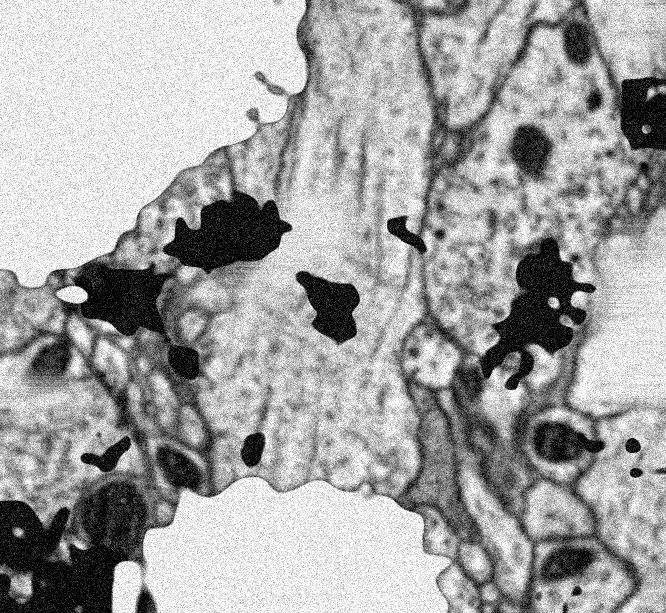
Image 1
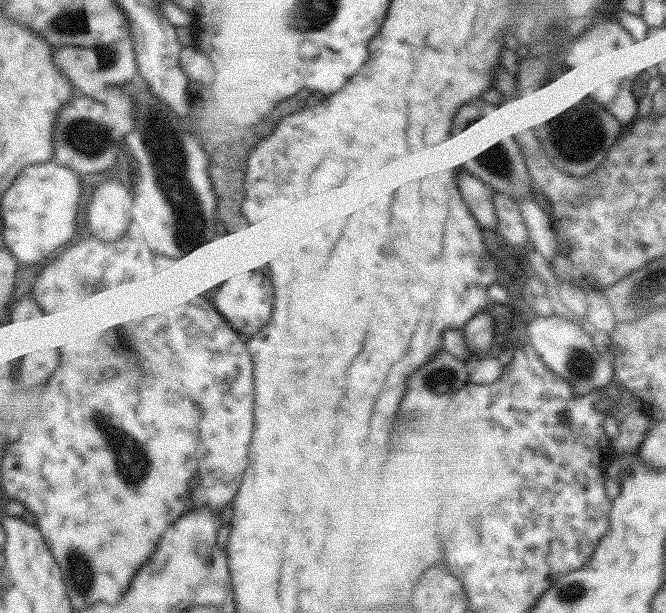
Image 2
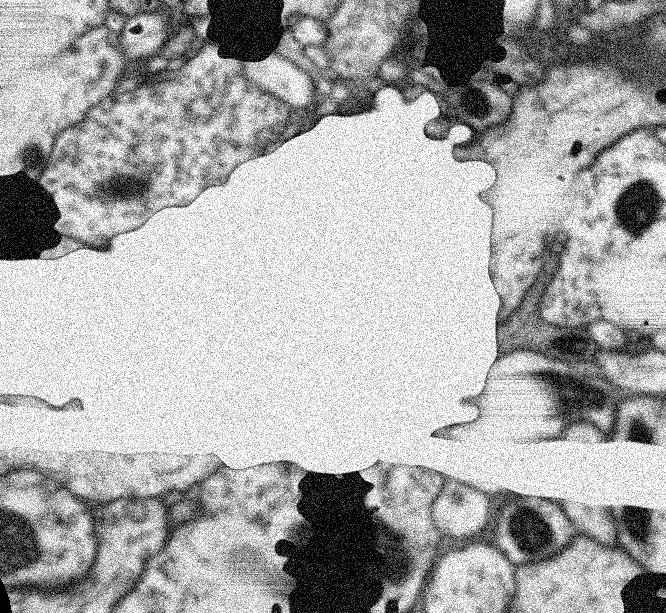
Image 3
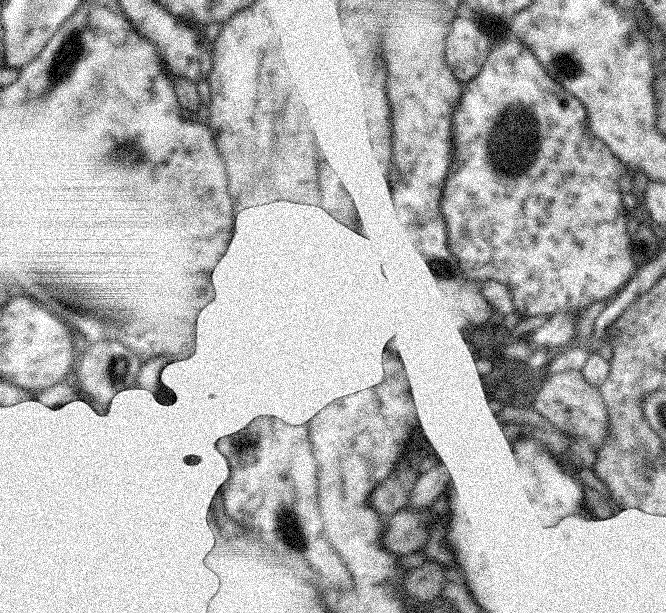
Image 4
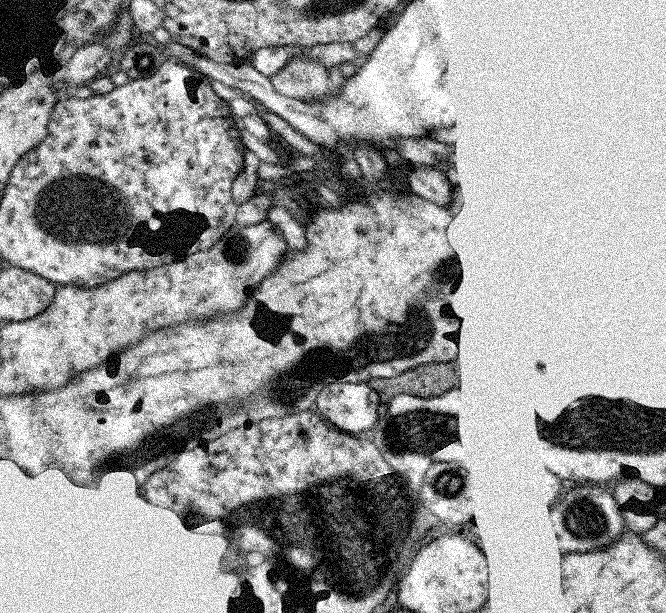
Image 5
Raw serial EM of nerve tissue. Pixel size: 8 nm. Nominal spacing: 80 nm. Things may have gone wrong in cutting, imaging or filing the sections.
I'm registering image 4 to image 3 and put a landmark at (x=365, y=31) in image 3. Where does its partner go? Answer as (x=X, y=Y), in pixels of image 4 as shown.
(x=581, y=420)

